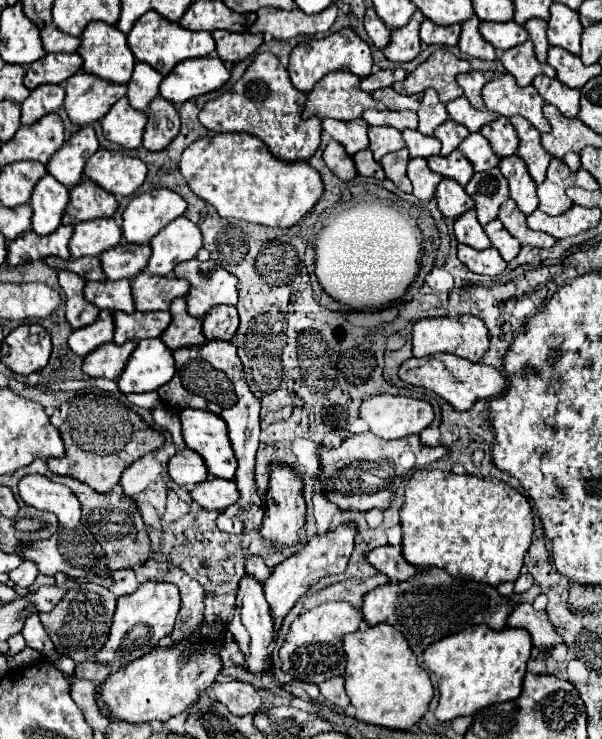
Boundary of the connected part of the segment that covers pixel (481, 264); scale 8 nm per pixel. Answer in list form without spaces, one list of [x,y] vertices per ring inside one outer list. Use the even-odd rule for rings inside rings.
[[[458,244],[458,258],[466,264],[468,270],[472,270],[476,274],[496,276],[496,274],[504,272],[504,268],[506,268],[506,262],[502,260],[502,256],[496,248],[474,250],[468,244]]]

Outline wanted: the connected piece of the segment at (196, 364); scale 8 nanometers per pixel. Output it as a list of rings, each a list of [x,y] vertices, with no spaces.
[[[214,340],[202,346],[192,348],[178,348],[174,352],[176,360],[176,374],[174,378],[158,388],[160,400],[174,410],[184,408],[204,408],[218,414],[228,424],[228,436],[238,460],[236,470],[236,486],[240,492],[240,500],[220,512],[216,524],[220,530],[230,534],[246,534],[258,530],[264,516],[264,502],[256,492],[256,478],[254,478],[254,464],[256,464],[256,450],[258,450],[258,434],[260,434],[260,402],[250,392],[242,362],[236,354],[232,342]]]

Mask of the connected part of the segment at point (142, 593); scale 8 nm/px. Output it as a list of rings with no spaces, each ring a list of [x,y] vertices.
[[[156,580],[144,582],[134,594],[126,594],[118,598],[108,642],[100,652],[96,652],[94,658],[102,664],[110,664],[112,668],[116,666],[120,668],[130,660],[142,658],[144,654],[150,652],[150,648],[158,644],[160,638],[172,634],[178,610],[180,610],[180,592],[174,584],[156,582]]]

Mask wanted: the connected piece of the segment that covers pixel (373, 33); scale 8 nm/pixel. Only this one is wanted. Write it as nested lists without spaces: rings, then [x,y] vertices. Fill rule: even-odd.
[[[368,8],[368,10],[366,10],[364,28],[366,28],[366,32],[368,32],[368,36],[370,36],[370,40],[374,42],[376,48],[384,50],[384,48],[388,46],[392,32],[390,32],[390,30],[386,28],[386,24],[378,18],[378,14],[374,12],[374,8]]]

